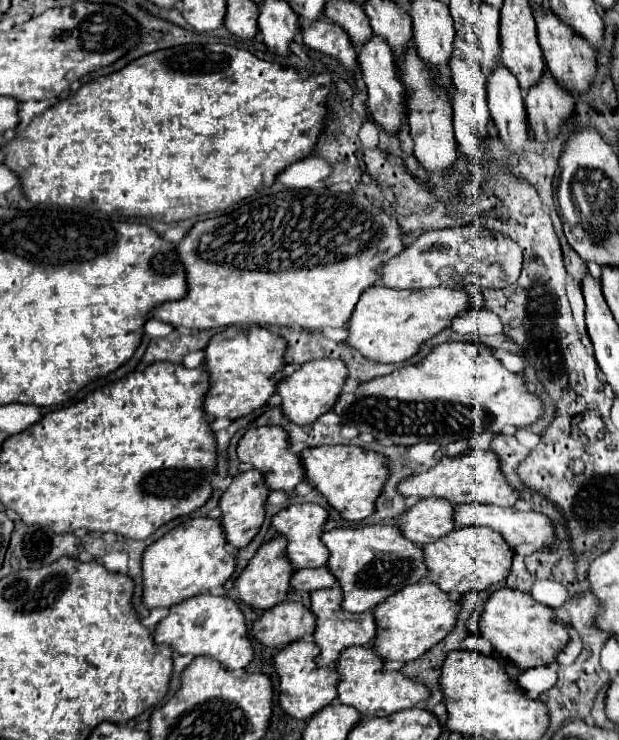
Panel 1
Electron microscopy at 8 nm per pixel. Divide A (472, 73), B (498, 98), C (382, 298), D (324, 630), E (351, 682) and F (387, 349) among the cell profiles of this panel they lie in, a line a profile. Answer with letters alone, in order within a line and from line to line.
A
B
C F
D
E

